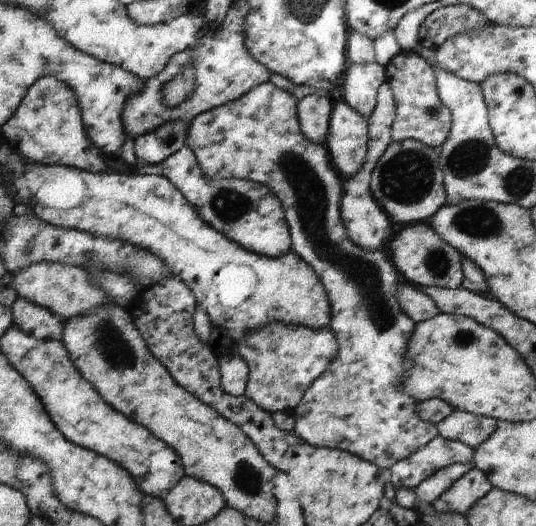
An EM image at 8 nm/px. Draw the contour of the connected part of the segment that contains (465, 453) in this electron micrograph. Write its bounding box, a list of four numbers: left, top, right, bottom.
[386,434,473,490]

